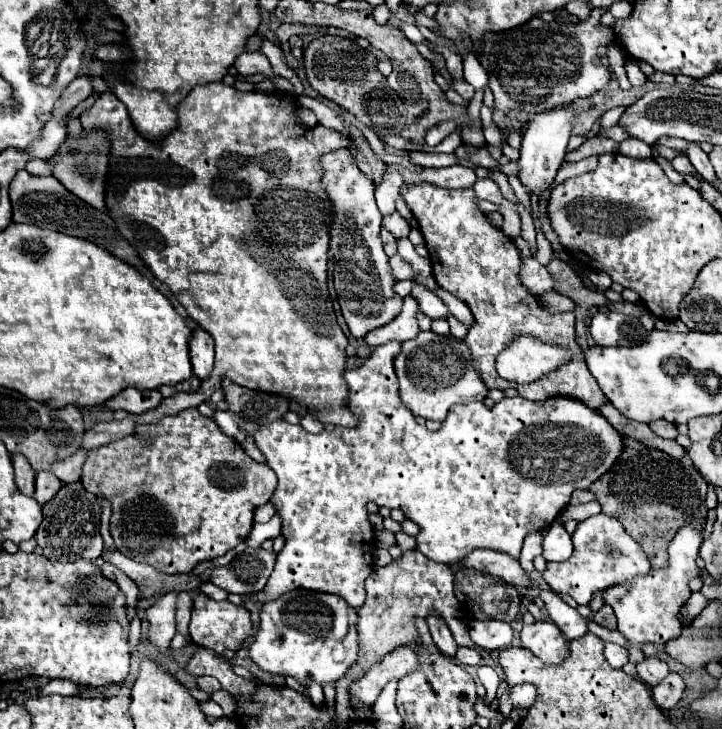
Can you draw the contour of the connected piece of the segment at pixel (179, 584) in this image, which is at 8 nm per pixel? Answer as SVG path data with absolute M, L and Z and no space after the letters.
M104 550L102 558L104 558L104 562L110 562L112 566L120 568L128 578L132 578L138 584L138 588L142 590L142 598L146 598L146 600L168 594L168 592L182 592L182 590L190 592L190 590L200 588L200 584L202 584L202 580L196 574L176 574L176 576L164 574L152 566L126 558L122 552Z

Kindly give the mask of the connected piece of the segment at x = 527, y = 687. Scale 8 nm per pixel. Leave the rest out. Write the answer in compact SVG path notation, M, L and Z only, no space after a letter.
M518 684L512 688L512 704L530 708L536 700L536 686L534 684Z

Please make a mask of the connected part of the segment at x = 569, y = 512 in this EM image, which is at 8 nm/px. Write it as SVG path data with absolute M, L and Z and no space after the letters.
M592 500L592 502L588 502L588 504L582 504L582 506L566 506L566 508L560 512L558 520L560 520L560 522L566 522L566 520L582 522L582 520L594 516L594 514L600 514L600 504L598 504L596 500Z

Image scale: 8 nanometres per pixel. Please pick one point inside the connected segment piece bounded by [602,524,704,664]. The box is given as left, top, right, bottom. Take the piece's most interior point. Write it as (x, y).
(647, 608)

